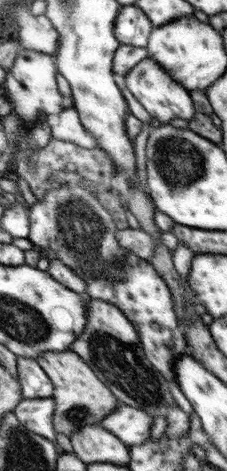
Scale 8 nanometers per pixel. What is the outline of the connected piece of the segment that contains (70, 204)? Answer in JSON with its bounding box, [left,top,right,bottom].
[27,184,188,385]

